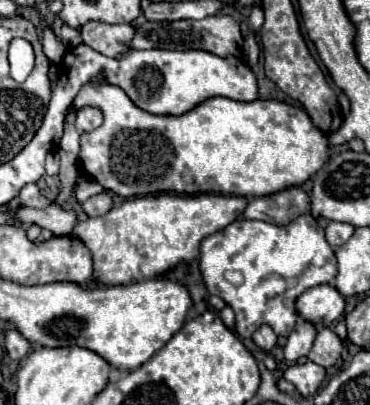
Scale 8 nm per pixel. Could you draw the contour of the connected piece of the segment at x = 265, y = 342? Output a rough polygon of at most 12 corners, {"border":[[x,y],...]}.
{"border":[[260,326],[252,340],[266,352],[276,346],[270,326]]}

